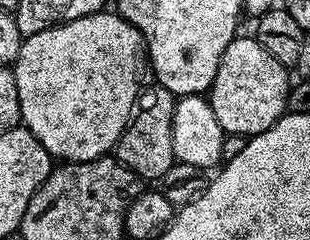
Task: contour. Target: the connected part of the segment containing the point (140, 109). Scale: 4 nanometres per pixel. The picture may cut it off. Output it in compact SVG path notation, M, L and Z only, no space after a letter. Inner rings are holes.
M156 83L146 84L138 95L126 129L116 143L117 160L146 182L161 179L177 161L172 145L172 116L175 115L177 100L171 91L167 91L167 87Z

